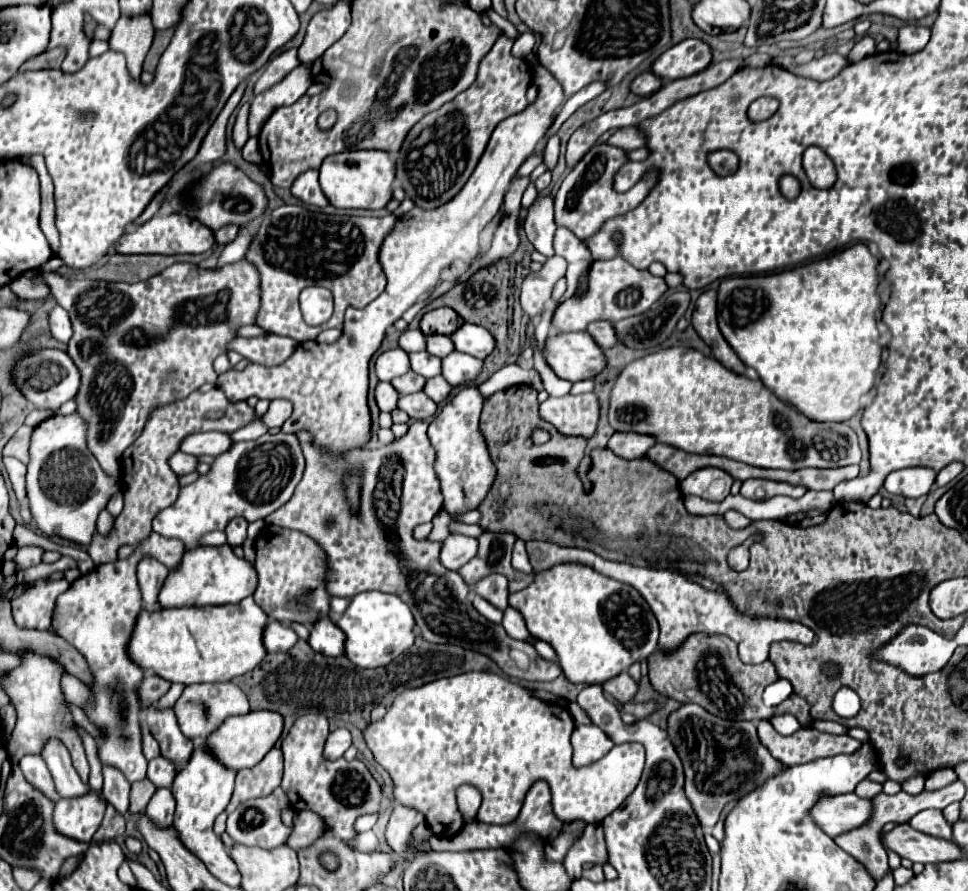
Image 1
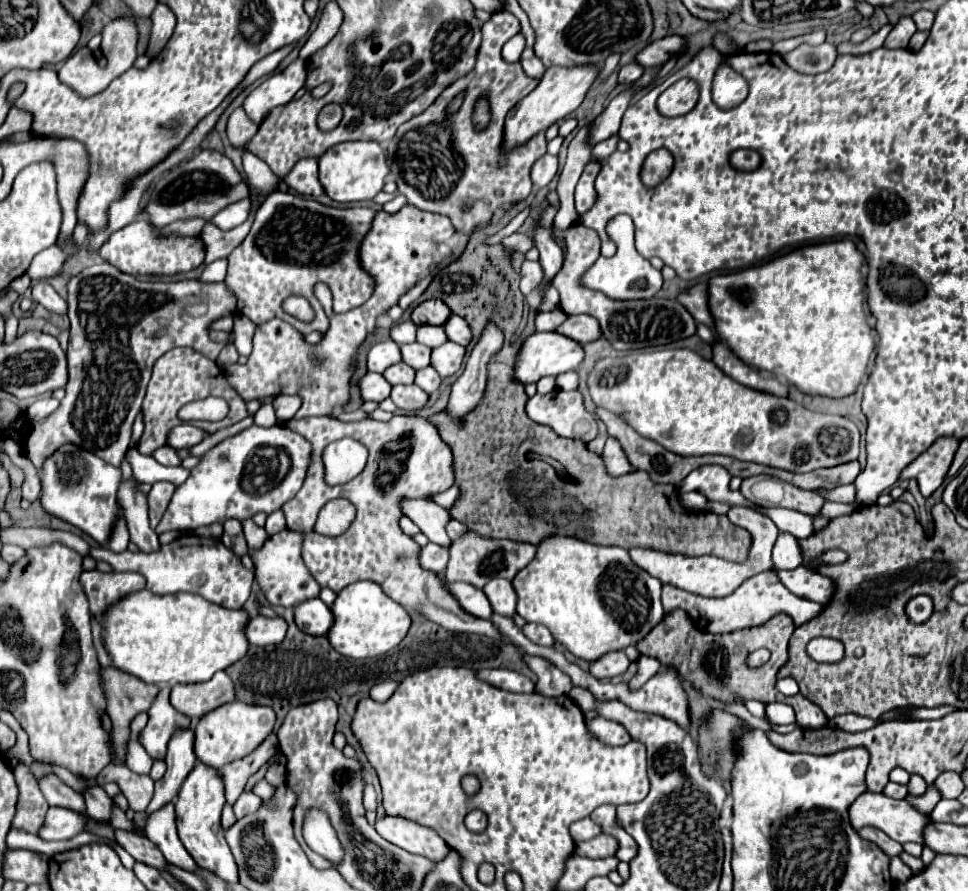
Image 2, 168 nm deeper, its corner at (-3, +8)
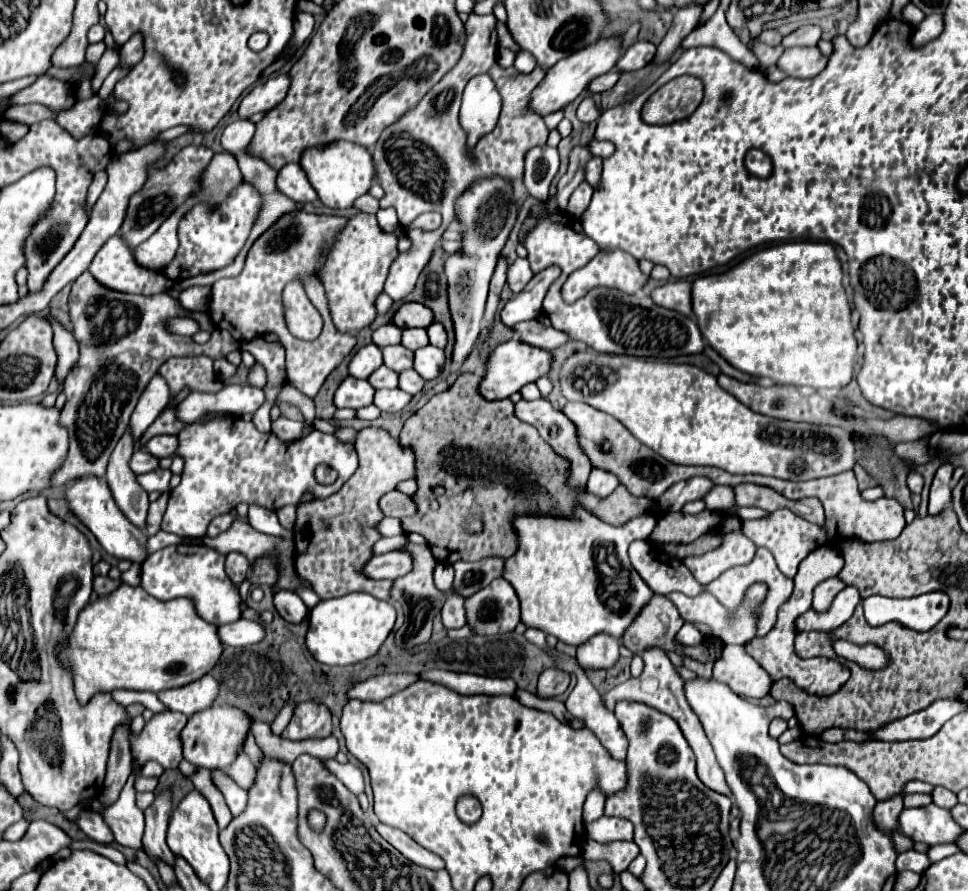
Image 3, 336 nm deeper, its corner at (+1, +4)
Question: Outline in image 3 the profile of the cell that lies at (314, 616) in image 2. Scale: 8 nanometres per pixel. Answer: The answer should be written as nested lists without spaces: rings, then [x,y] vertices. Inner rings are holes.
[[[276,591],[274,607],[280,613],[280,617],[290,623],[300,623],[308,613],[308,607],[302,603],[302,599],[294,591]]]

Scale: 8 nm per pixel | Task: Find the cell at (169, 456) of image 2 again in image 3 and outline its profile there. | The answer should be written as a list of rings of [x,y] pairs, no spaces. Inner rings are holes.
[[[136,449],[132,459],[130,459],[130,469],[134,475],[148,473],[152,469],[158,469],[158,461],[152,455],[148,455],[144,449]]]

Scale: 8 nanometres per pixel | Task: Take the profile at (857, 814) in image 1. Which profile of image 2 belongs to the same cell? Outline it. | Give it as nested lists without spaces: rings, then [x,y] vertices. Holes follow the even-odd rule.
[[[862,793],[848,807],[850,825],[858,831],[862,827],[876,827],[898,843],[920,843],[920,827],[928,823],[928,815],[920,815],[904,801],[886,797],[884,793]]]

